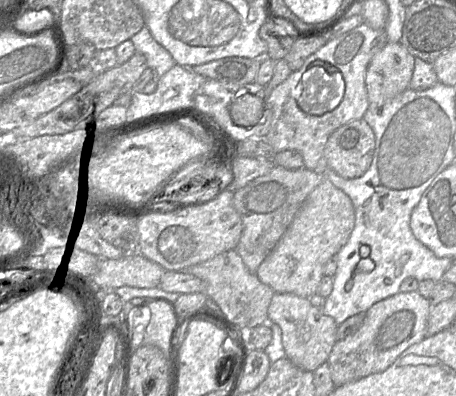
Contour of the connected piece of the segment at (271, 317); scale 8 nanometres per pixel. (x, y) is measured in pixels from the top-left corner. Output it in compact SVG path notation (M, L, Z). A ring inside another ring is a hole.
M275 293L268 307L268 322L281 328L282 344L289 359L297 367L314 372L328 361L330 352L337 341L338 324L311 305L309 299L290 293Z

